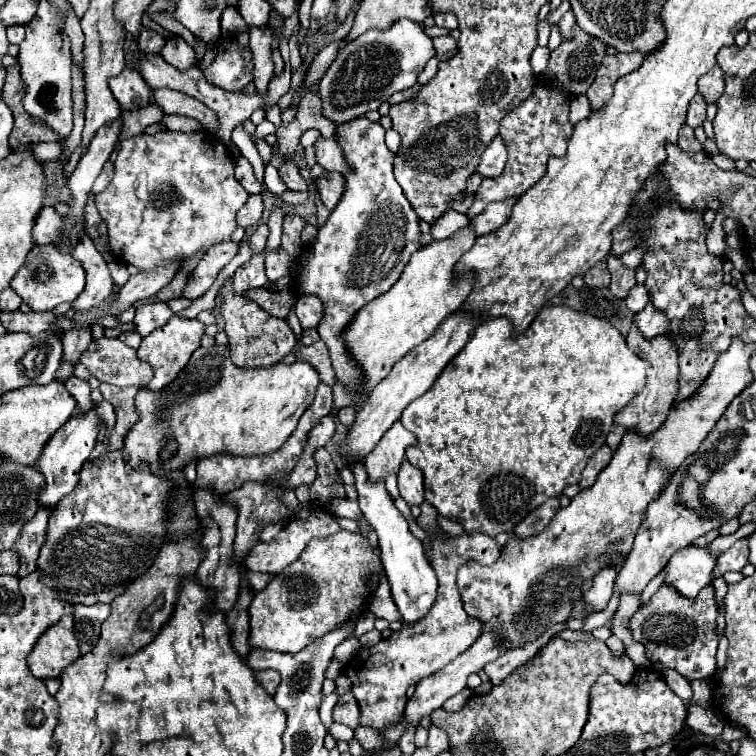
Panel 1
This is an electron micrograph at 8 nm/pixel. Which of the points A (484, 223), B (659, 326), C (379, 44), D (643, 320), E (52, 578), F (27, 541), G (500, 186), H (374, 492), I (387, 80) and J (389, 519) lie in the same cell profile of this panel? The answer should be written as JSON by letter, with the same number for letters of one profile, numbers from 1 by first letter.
{"A":1,"B":2,"C":3,"D":2,"E":4,"F":5,"G":6,"H":7,"I":3,"J":7}

